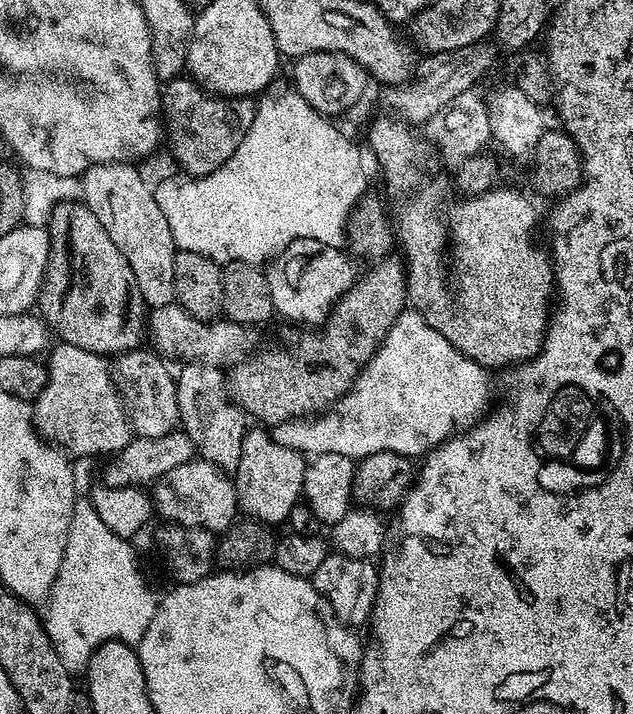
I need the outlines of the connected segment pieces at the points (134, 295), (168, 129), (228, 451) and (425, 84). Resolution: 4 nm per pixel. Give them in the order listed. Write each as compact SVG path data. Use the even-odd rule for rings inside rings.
M57 202L46 225L48 229L48 261L44 280L40 283L38 297L39 315L49 329L60 335L59 339L70 346L101 354L123 354L141 347L140 339L146 336L146 305L134 282L134 272L106 229L94 218L83 202Z
M175 78L163 85L160 93L162 132L168 148L185 177L214 174L238 150L256 113L255 99L246 96L209 94L191 78Z
M186 364L179 370L180 376L178 372L175 377L179 427L190 438L199 459L224 474L235 473L238 458L242 458L246 416L226 389L225 373L215 364Z
M479 40L477 44L471 44L458 50L449 52L433 52L423 57L424 61L417 63L414 68L414 75L403 86L396 86L391 89L388 96L388 104L397 112L397 117L405 116L409 125L423 125L450 98L458 98L463 91L470 91L477 87L480 79L487 74L488 68L496 64L496 52L498 48L495 43L488 40ZM416 74L416 77L415 77ZM412 123L412 124L411 124Z

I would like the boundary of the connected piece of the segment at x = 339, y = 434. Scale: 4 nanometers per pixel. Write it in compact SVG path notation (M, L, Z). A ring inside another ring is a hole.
M405 310L392 323L384 340L376 347L376 352L365 362L351 388L340 400L315 418L297 418L275 425L270 435L278 446L286 446L309 457L346 454L359 458L379 452L397 452L399 456L420 458L449 436L471 428L485 415L489 407L488 376L484 368L459 352L442 334L432 329L417 311Z

